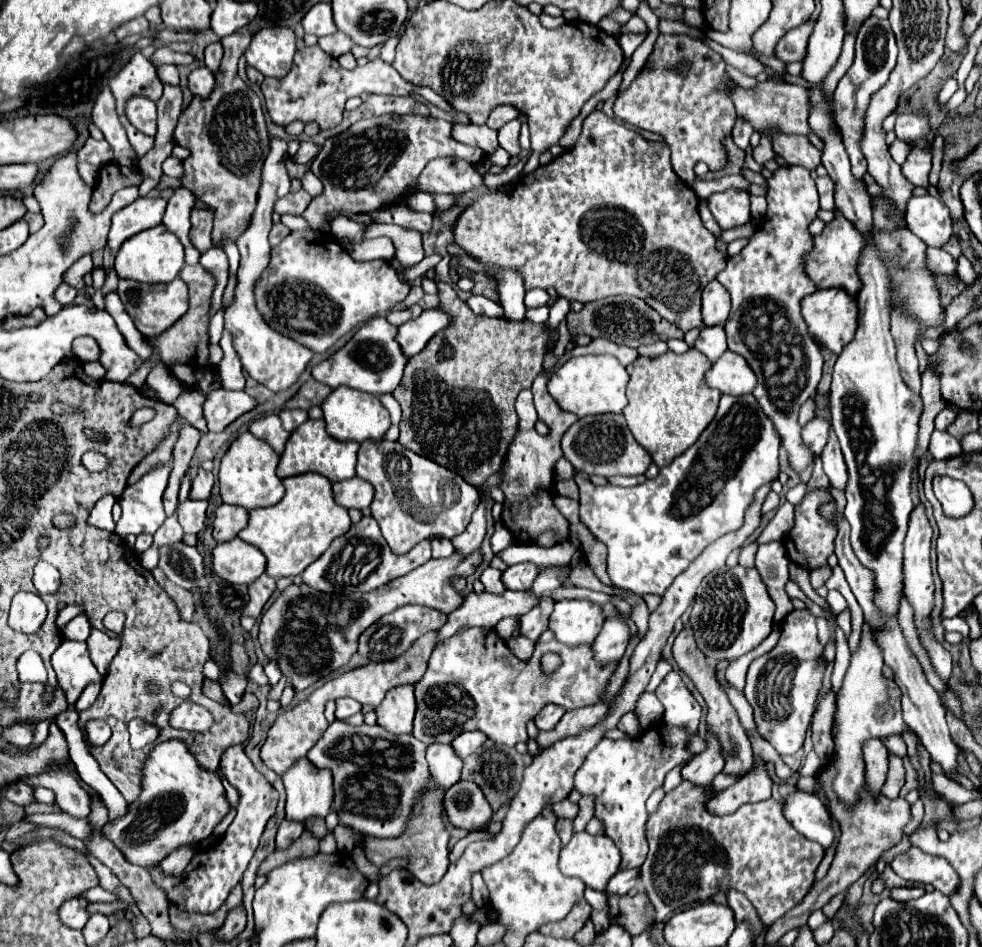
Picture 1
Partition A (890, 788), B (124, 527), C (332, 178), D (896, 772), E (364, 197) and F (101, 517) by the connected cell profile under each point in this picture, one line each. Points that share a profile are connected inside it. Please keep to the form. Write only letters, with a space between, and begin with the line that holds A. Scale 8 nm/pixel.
A D
B
C E
F

